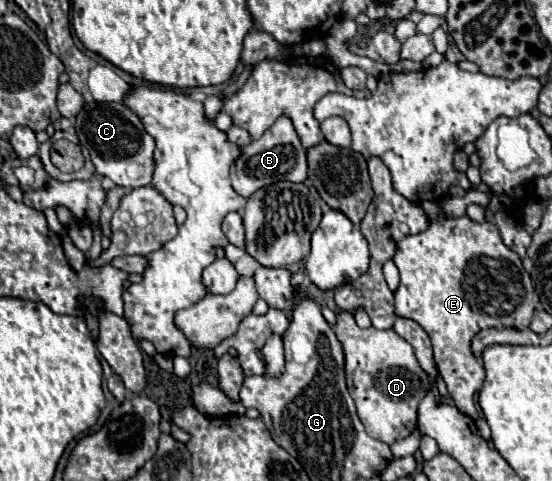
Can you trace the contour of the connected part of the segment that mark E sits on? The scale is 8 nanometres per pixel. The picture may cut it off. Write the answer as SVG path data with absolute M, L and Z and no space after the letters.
M422 201L422 209L430 217L428 227L422 233L404 237L398 243L394 255L394 263L400 271L400 287L394 293L396 313L400 317L416 321L430 335L436 369L444 377L450 397L464 415L476 419L478 411L474 405L474 397L480 393L486 373L482 359L478 359L472 353L472 337L482 329L508 329L508 327L518 331L528 329L534 315L532 281L524 271L520 257L502 243L500 231L494 223L490 221L476 223L468 215L446 217L440 213L434 201Z

